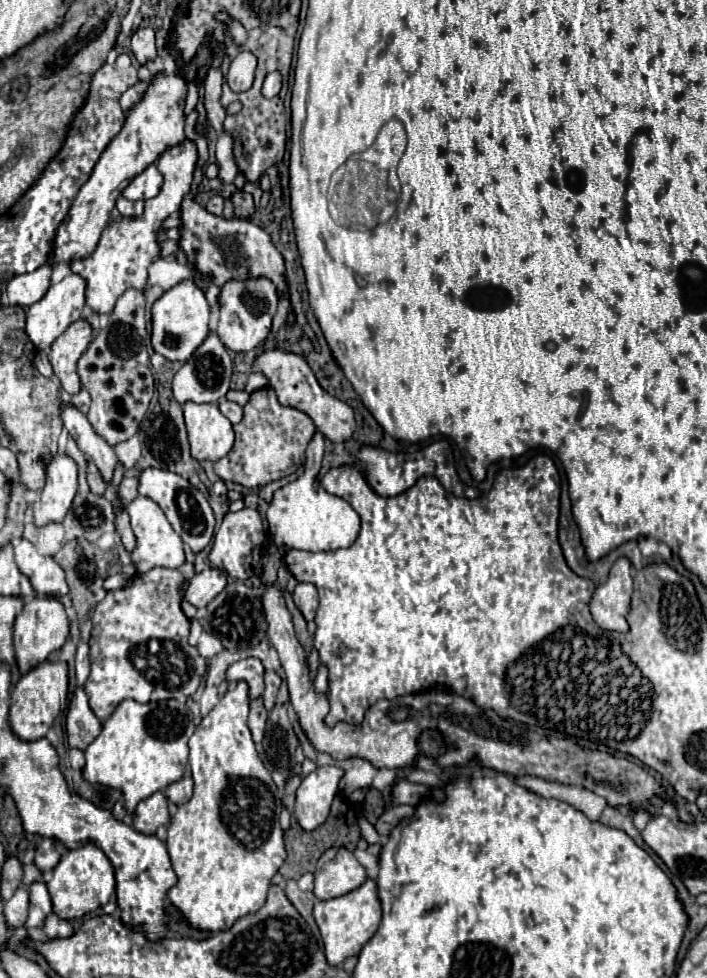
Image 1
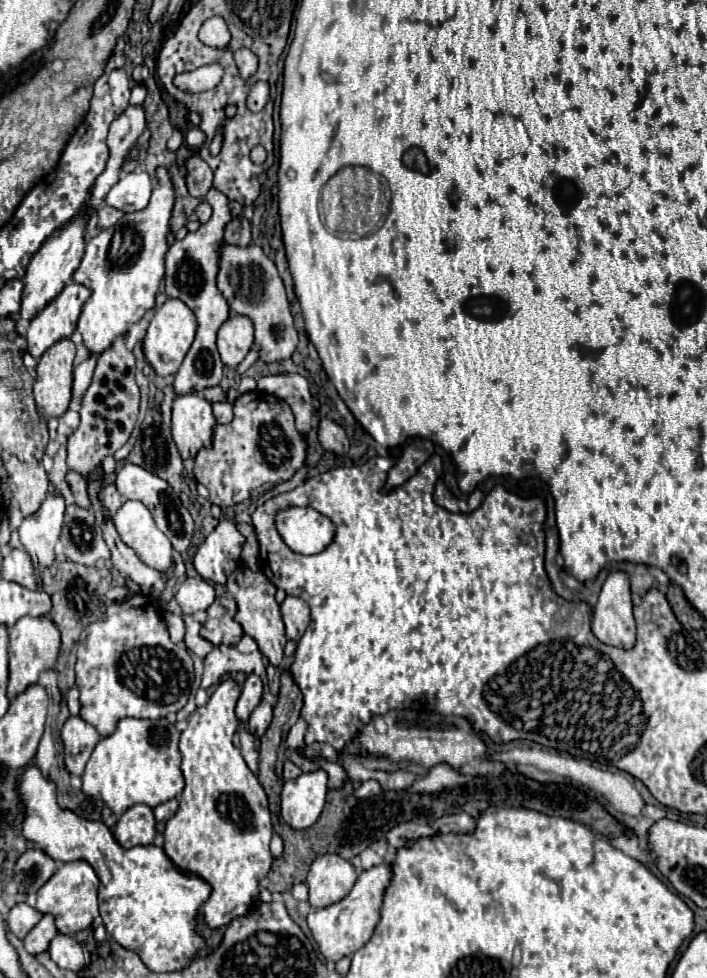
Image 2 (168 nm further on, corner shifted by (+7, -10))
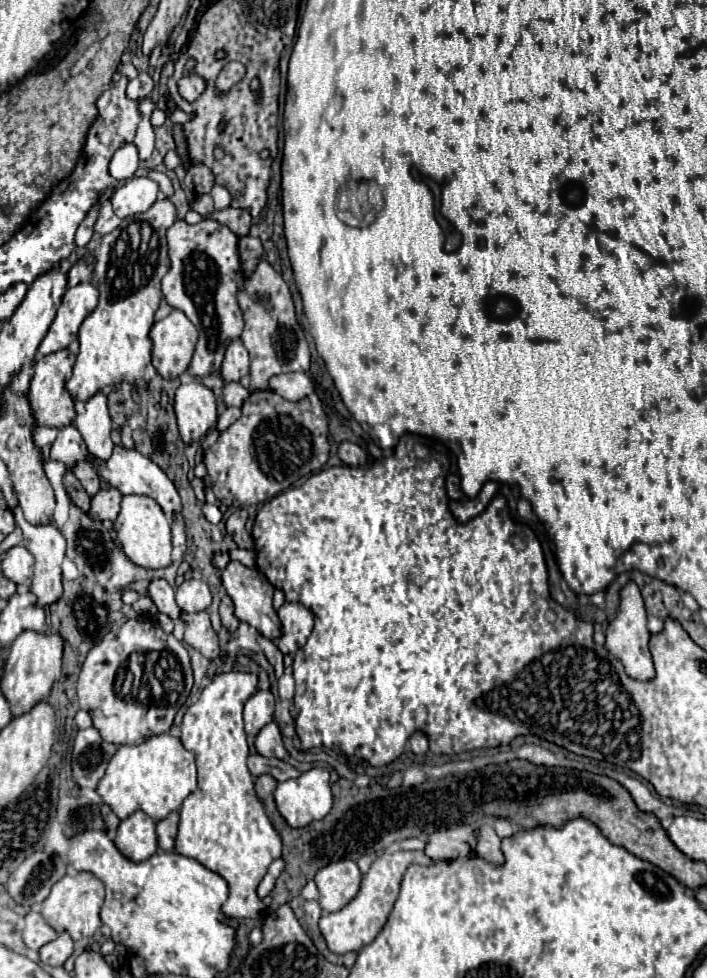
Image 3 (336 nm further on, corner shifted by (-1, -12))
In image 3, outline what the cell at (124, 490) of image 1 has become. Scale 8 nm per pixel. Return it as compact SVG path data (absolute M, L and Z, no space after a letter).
M102 488L90 502L90 510L88 514L94 518L94 520L100 520L100 522L114 522L118 512L120 512L120 498L122 494L116 490L116 488Z

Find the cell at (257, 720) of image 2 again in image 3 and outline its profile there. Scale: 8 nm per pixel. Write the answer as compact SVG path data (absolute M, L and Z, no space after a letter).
M270 722L262 732L256 736L256 750L264 758L280 758L284 760L286 750L282 744L282 734L276 722Z

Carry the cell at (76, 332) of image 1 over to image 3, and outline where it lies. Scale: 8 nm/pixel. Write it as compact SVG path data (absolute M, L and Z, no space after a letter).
M58 350L50 356L40 358L34 364L34 376L30 382L30 390L28 390L28 400L30 400L30 408L34 412L36 424L38 426L48 426L48 428L64 428L68 424L72 424L72 420L76 418L74 412L74 400L70 400L70 394L66 392L66 382L72 366L74 366L76 356L70 350Z

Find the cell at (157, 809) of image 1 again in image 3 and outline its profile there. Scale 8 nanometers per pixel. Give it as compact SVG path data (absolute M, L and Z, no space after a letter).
M134 812L120 822L114 844L132 862L144 862L158 850L156 838L156 822L144 812Z

